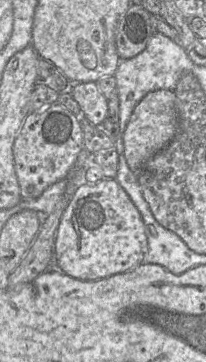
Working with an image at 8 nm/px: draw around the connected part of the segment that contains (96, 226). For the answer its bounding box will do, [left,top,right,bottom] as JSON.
[54,179,146,281]

